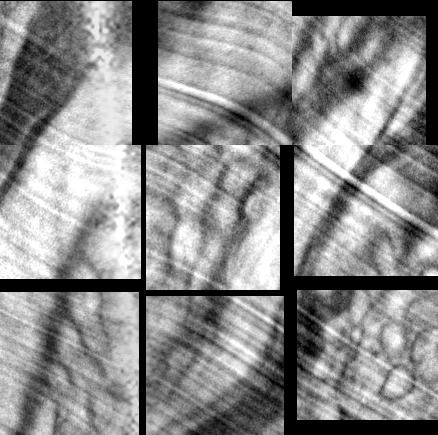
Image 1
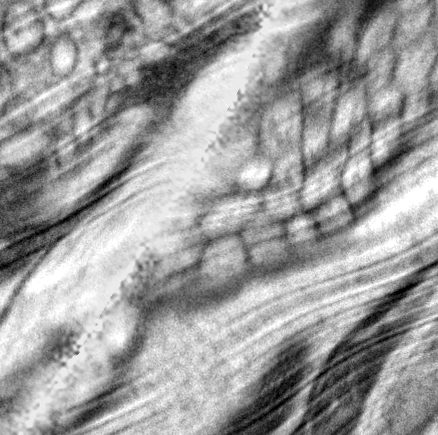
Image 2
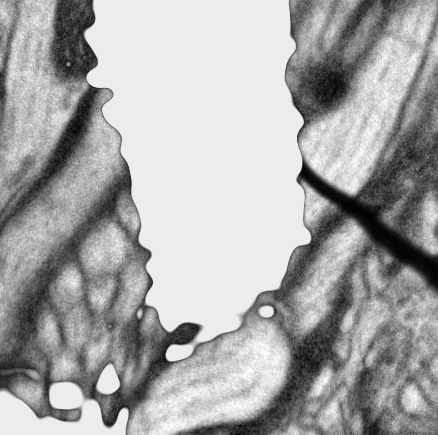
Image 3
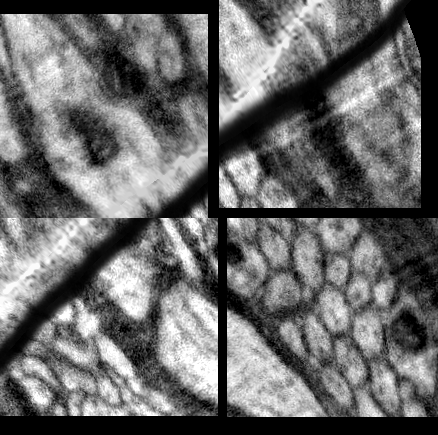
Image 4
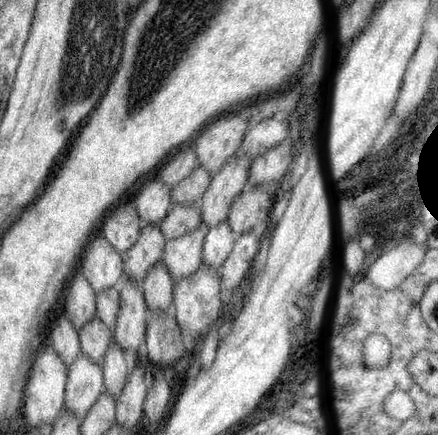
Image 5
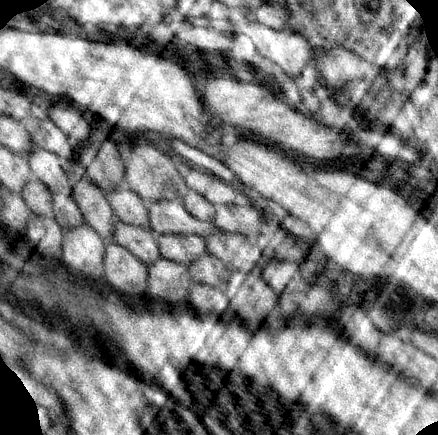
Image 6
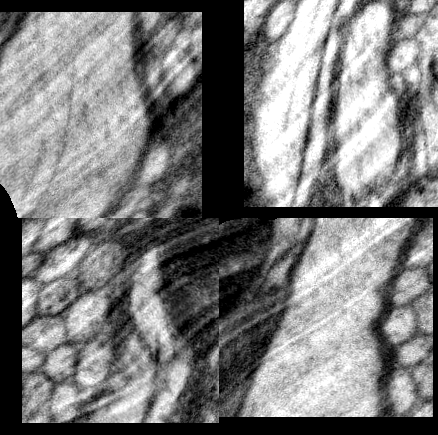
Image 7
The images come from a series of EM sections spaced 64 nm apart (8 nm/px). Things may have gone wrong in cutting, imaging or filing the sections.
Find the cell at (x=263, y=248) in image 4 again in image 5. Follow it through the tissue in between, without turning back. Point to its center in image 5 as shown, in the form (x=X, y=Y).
(x=158, y=290)

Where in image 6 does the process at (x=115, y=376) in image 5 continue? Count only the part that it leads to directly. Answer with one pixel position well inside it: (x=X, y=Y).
(x=45, y=165)

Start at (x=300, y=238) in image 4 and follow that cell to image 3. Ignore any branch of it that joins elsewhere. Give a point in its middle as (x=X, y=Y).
(x=136, y=290)

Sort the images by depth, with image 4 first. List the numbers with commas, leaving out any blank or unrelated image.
4, 6, 3, 5, 2, 1, 7

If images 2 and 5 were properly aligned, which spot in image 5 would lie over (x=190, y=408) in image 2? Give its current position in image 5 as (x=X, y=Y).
(x=255, y=15)

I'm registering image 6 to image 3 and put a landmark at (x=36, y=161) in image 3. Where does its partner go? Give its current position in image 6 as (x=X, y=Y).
(x=59, y=350)

